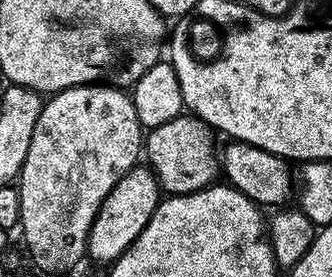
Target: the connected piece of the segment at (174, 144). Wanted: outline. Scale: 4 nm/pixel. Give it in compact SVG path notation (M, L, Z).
M191 112L179 114L174 120L166 120L166 124L158 124L147 131L146 162L165 195L192 194L217 181L222 162L215 137L212 127Z

